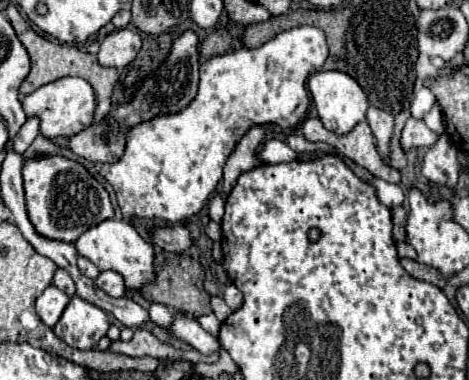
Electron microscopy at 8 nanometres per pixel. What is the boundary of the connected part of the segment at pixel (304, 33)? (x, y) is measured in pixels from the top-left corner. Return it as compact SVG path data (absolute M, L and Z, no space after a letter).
M300 25L278 33L274 39L262 47L248 49L240 47L236 51L210 57L200 65L200 87L196 99L178 115L154 117L148 123L136 125L128 133L126 151L120 161L112 165L102 165L100 175L114 187L118 205L126 219L160 219L164 223L180 223L196 215L208 199L216 193L222 181L222 171L232 155L238 141L256 125L274 123L284 129L294 127L304 119L310 99L306 91L306 81L314 71L320 71L328 59L326 33L314 25Z

